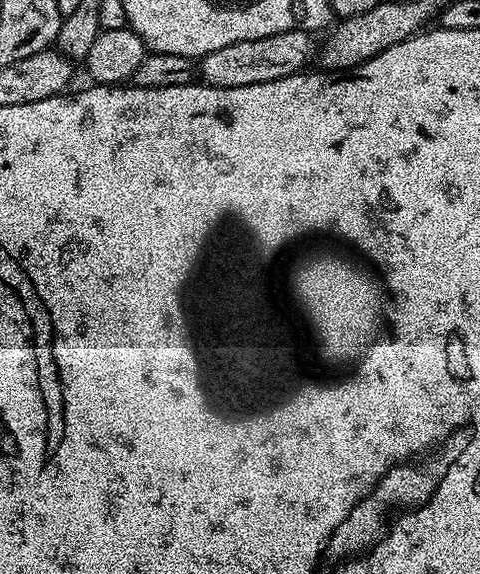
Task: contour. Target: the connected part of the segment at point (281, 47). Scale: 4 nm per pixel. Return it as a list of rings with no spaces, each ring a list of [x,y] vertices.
[[[292,30],[273,34],[269,38],[253,38],[245,42],[233,42],[233,46],[221,46],[221,50],[213,50],[209,55],[202,57],[197,64],[197,72],[202,83],[211,84],[214,88],[232,88],[233,86],[253,86],[257,82],[269,82],[280,80],[286,76],[294,76],[296,72],[308,67],[307,59],[311,51],[316,51],[317,44],[314,44],[312,33]]]

